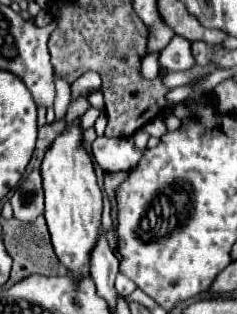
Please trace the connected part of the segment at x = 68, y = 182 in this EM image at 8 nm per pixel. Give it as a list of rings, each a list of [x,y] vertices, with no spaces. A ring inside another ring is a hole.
[[[80,118],[66,126],[46,148],[40,172],[44,182],[44,196],[46,196],[46,224],[52,236],[54,252],[60,262],[72,272],[78,280],[80,270],[88,264],[90,250],[96,244],[100,234],[100,216],[102,216],[102,194],[96,182],[94,162],[88,156],[86,148],[82,146],[84,130],[80,128]]]

